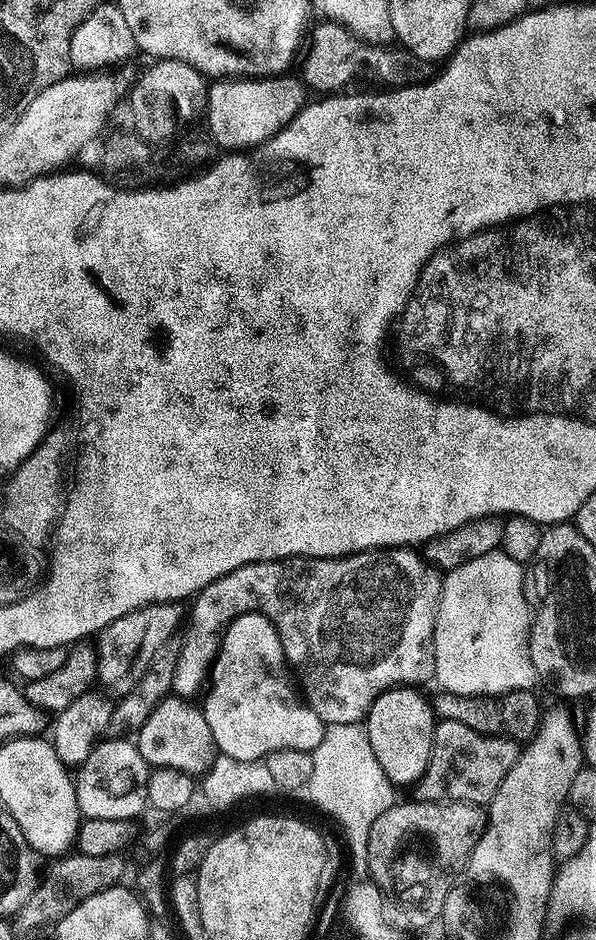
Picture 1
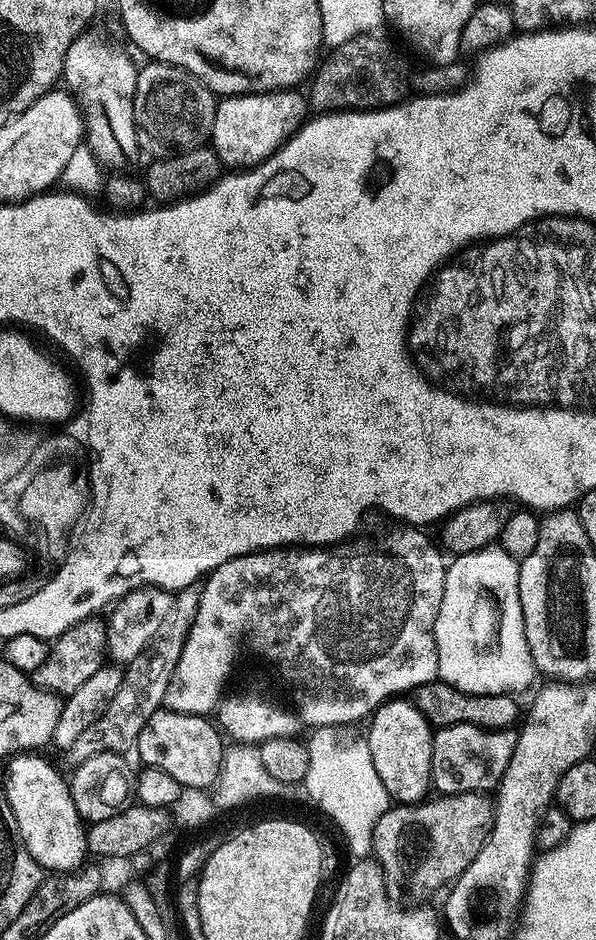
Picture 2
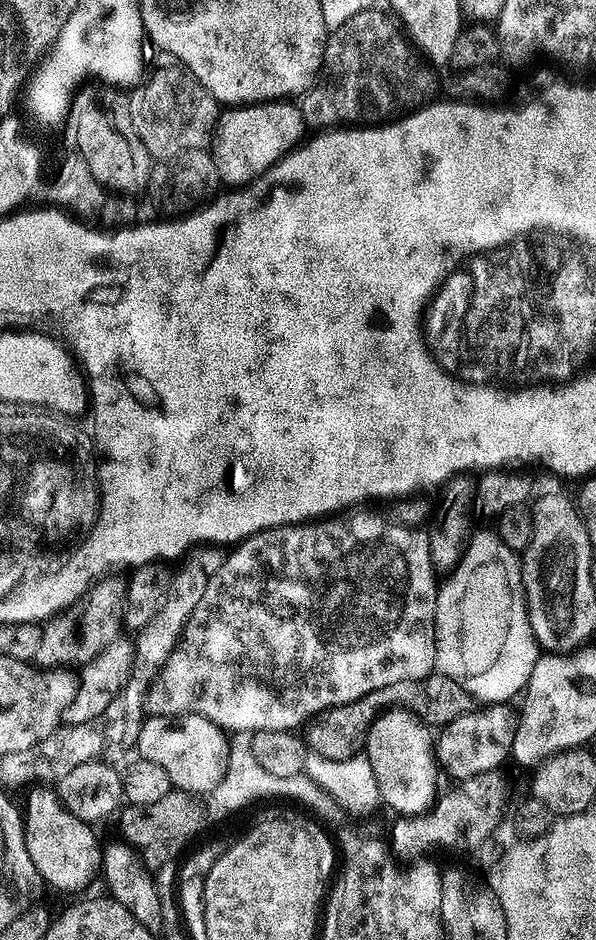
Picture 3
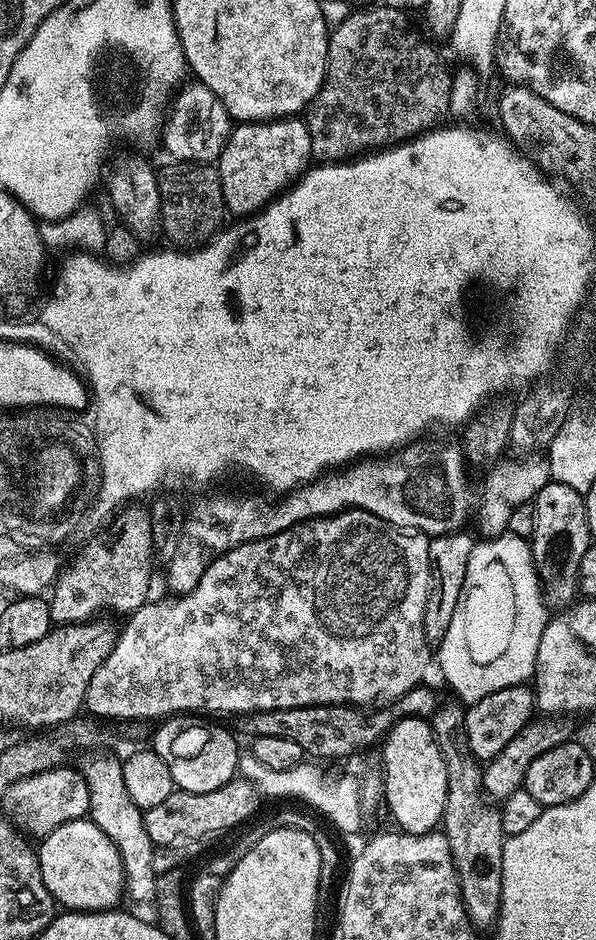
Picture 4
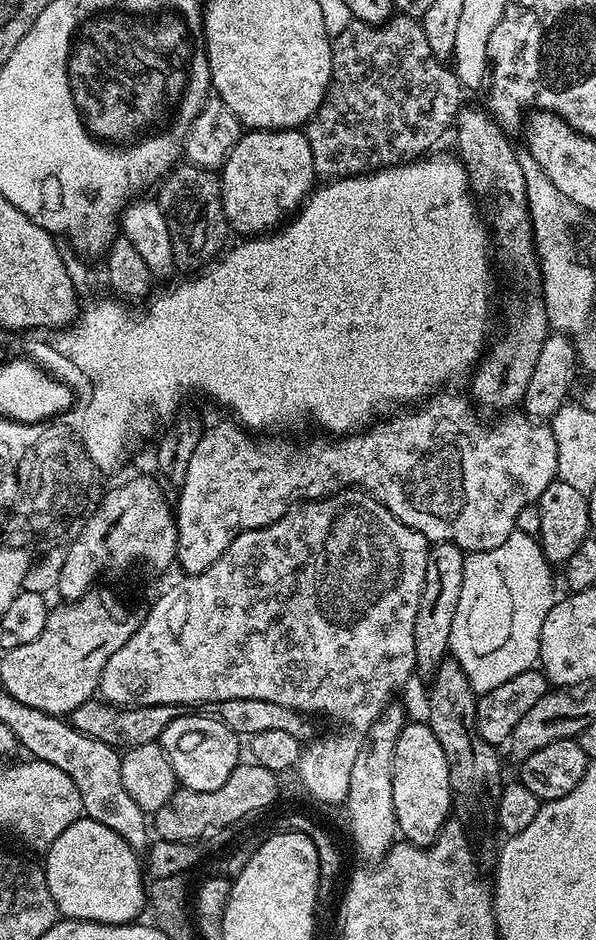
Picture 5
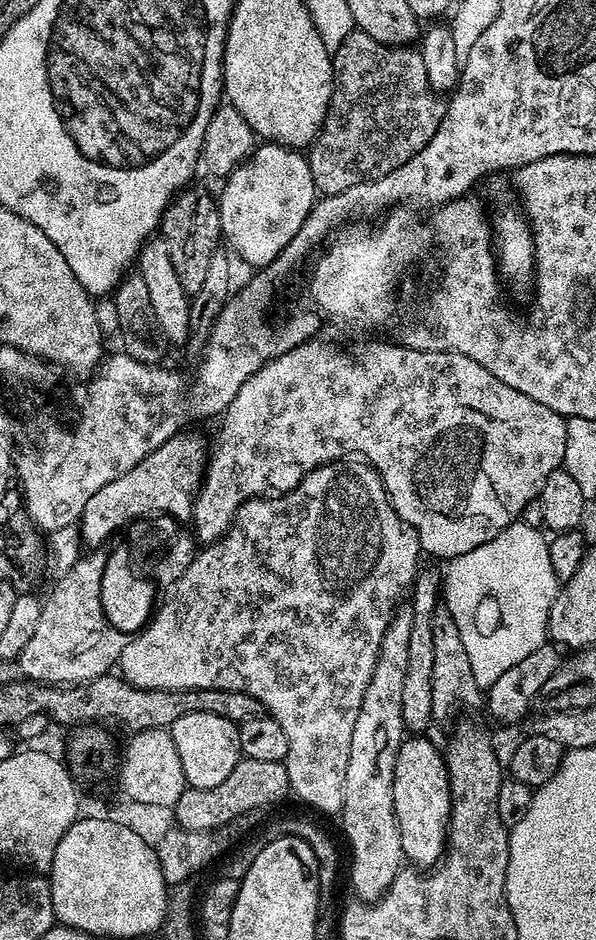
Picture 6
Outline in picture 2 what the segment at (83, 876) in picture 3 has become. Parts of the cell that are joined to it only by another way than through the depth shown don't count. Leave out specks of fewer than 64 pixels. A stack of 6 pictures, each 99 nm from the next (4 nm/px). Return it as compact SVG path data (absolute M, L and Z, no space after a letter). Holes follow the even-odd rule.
M40 754L13 755L7 764L8 781L2 784L2 790L8 795L10 810L14 810L14 818L18 822L26 850L30 850L41 869L52 874L72 872L81 867L89 855L86 824L74 806L65 773L63 776Z

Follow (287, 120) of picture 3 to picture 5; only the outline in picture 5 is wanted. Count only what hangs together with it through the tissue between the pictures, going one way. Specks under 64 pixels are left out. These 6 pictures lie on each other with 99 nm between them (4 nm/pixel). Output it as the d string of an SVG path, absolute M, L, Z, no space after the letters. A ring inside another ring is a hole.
M261 128L245 131L234 146L234 150L230 150L224 167L219 169L218 175L221 202L229 229L233 233L241 232L239 235L244 238L267 234L281 222L287 221L308 199L318 180L314 170L314 154L310 154L307 135L295 128Z

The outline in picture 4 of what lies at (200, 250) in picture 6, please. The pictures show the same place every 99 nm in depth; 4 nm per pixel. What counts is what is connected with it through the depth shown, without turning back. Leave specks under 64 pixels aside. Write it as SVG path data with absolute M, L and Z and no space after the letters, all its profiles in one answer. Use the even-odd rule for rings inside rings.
M179 161L160 168L157 173L160 200L160 228L180 248L193 248L212 238L226 216L219 169L212 164Z

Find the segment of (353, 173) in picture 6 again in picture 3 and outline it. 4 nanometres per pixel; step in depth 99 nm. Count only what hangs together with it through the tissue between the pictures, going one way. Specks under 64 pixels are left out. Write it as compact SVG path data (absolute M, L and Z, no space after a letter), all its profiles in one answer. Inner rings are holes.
M379 7L354 14L350 22L331 29L324 43L324 61L315 84L299 97L298 107L305 125L312 130L335 130L345 126L376 126L389 117L399 118L425 107L436 92L437 69L410 43L401 25Z

